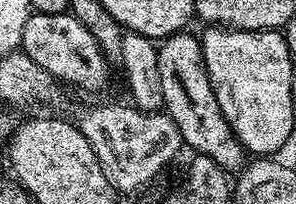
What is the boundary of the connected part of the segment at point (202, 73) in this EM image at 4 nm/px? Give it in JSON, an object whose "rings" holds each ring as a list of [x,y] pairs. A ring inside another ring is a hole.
{"rings":[[[191,31],[174,33],[158,46],[158,51],[157,71],[161,71],[163,109],[167,116],[173,119],[173,123],[177,123],[177,131],[181,131],[184,146],[188,150],[191,148],[196,154],[213,159],[228,175],[238,174],[247,164],[249,154],[217,103],[213,83],[203,66],[203,46],[200,38],[196,34],[194,37]]]}

